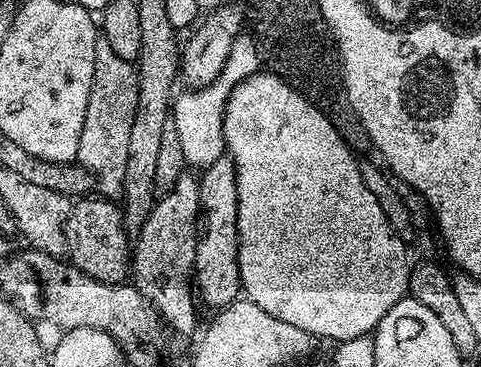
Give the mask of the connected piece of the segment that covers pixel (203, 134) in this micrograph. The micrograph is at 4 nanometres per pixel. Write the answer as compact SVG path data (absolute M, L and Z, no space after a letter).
M242 33L237 36L229 54L228 61L220 71L218 79L213 85L187 89L186 92L176 94L171 103L171 121L178 134L179 145L182 146L183 157L188 166L204 169L221 159L225 153L225 138L222 137L222 121L225 106L237 85L250 76L258 74L261 62L255 49L253 36Z

